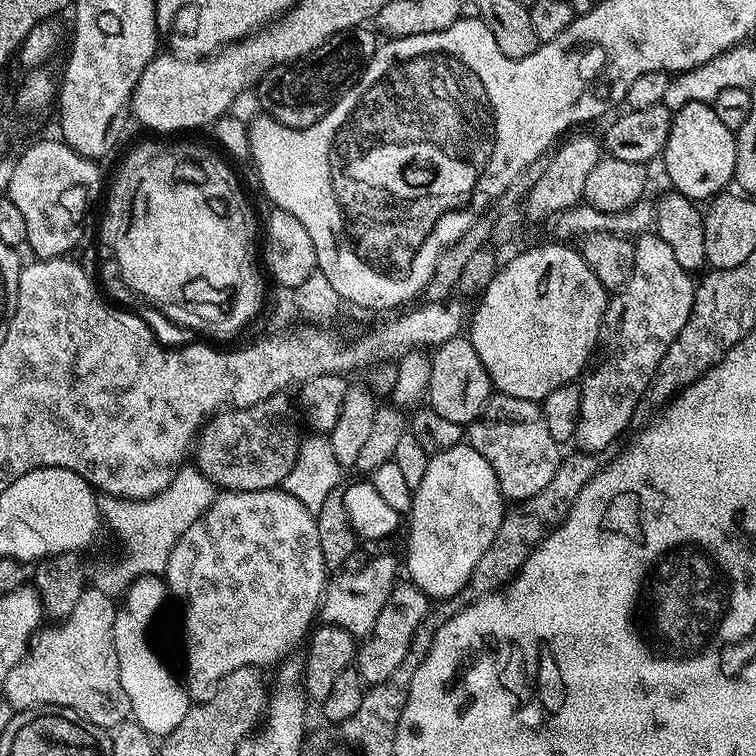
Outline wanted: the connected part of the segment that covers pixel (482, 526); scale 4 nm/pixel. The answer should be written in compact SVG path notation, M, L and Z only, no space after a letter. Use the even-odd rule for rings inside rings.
M461 442L433 455L426 466L426 475L412 493L412 511L407 517L407 579L433 601L459 597L459 592L469 587L478 558L490 550L490 542L494 542L494 534L498 534L498 526L502 526L505 515L506 501L500 492L498 478L490 462L486 462L486 458L482 458L482 454L478 454L471 444Z

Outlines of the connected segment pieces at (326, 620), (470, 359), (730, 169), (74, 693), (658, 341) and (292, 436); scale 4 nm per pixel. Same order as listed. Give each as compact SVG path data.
M380 554L369 562L365 568L356 568L353 572L341 571L324 585L324 597L320 600L319 619L324 624L333 624L345 628L353 637L364 638L369 635L386 604L386 598L392 592L393 584L397 583L396 560L392 554Z
M464 334L435 345L433 352L436 353L430 356L432 365L427 403L447 421L467 426L478 419L494 392L492 380L486 374L486 366L482 366L482 358L478 358L472 341Z
M691 101L674 112L666 146L662 153L664 172L675 191L697 202L707 202L719 196L733 183L736 174L736 133L726 130L726 126L714 114L711 103Z
M95 586L85 587L78 606L53 628L41 627L28 650L10 670L2 686L3 699L14 710L57 704L82 714L99 728L111 730L129 719L132 707L122 690L118 654L114 646L114 626L118 604Z
M637 235L634 240L634 264L628 283L609 299L608 309L604 312L604 322L600 325L596 351L578 380L582 406L576 423L574 444L580 447L577 449L588 454L610 447L623 434L624 427L631 422L632 415L640 404L640 395L643 392L645 395L649 391L666 350L674 342L674 338L678 338L682 326L686 326L690 310L694 306L696 284L688 277L691 276L689 269L678 266L678 258L674 258L670 246L666 246L666 242L662 242L660 236L639 236Z
M284 392L276 393L249 408L229 407L205 420L194 440L194 452L200 455L194 460L194 467L220 490L253 492L279 487L295 466L302 441L296 412L287 396Z

